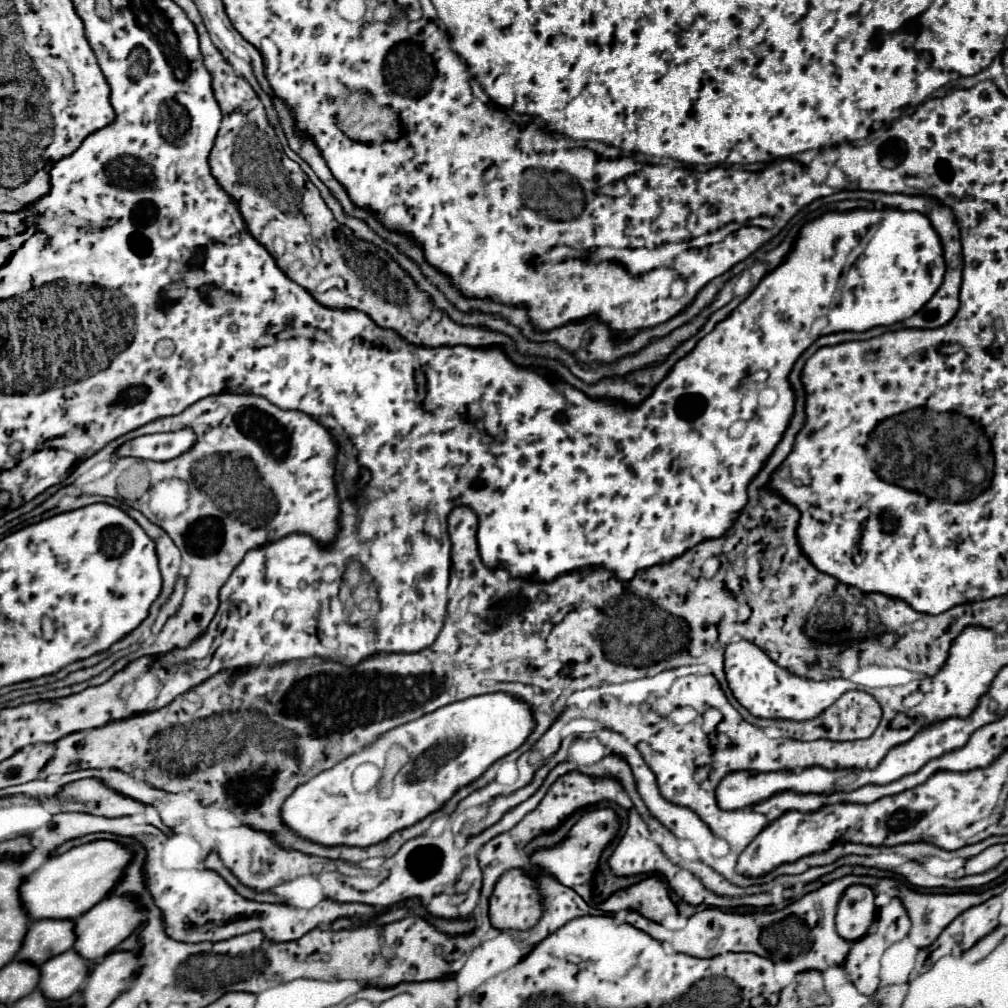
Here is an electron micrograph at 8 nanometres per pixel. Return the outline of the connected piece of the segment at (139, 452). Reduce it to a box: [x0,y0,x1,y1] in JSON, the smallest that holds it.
[116,430,196,462]

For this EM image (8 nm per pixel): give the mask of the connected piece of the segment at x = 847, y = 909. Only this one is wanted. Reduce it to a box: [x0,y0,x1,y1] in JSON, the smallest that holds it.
[836,884,876,940]

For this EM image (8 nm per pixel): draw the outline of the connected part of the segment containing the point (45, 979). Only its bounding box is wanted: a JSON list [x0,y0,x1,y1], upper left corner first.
[38,950,88,1000]

